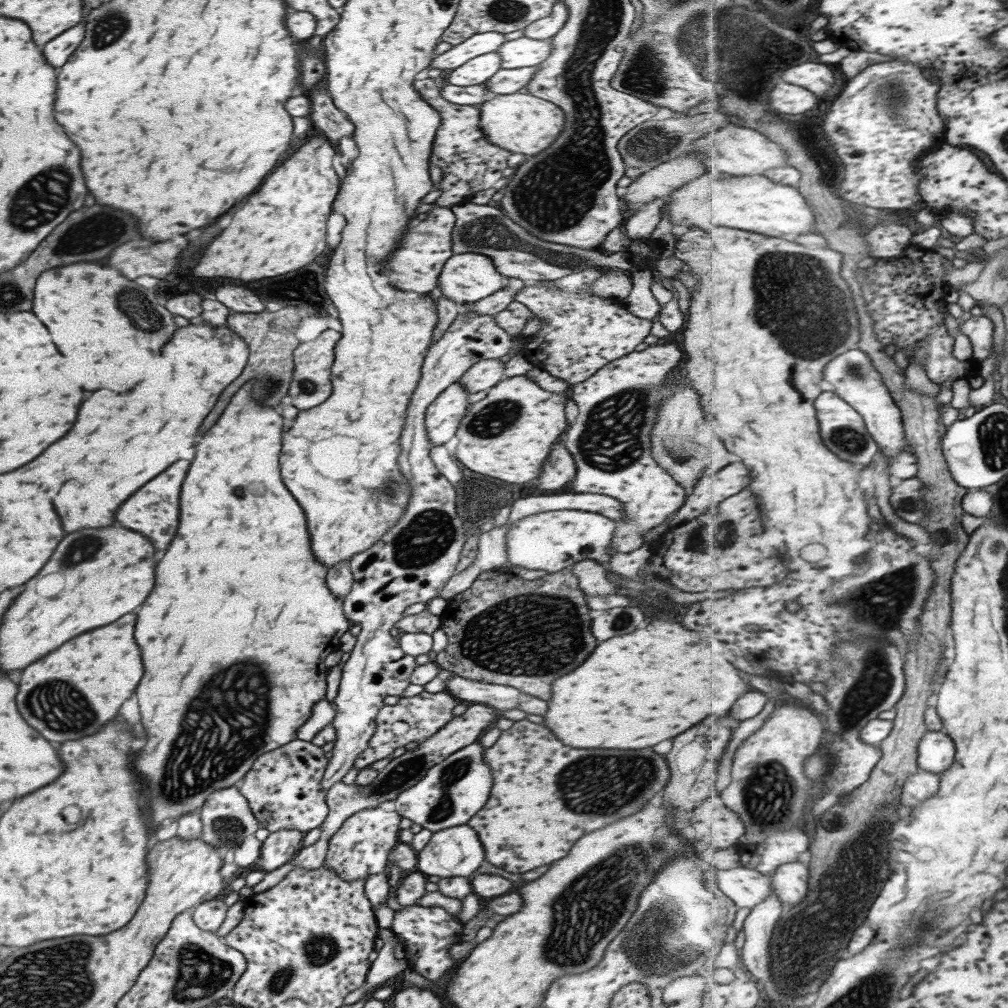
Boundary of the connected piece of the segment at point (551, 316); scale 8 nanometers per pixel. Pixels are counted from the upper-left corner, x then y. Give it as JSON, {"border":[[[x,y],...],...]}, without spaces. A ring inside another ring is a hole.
{"border":[[[593,267],[568,274],[557,280],[537,281],[537,284],[526,284],[525,282],[525,287],[521,288],[519,293],[515,293],[514,300],[524,304],[529,309],[530,314],[543,321],[539,332],[534,336],[524,338],[519,349],[519,353],[533,367],[574,385],[589,378],[605,364],[633,352],[633,349],[638,344],[643,343],[644,338],[649,335],[652,320],[633,316],[633,314],[627,312],[627,309],[622,306],[619,300],[593,296],[593,294],[587,292],[591,281],[595,281],[602,271]]]}

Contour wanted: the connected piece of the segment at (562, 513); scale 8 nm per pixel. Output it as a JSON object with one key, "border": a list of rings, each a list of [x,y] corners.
{"border":[[[571,509],[571,510],[547,511],[527,515],[519,520],[515,520],[515,523],[511,523],[511,525],[509,525],[509,529],[507,529],[507,535],[505,535],[505,546],[507,546],[507,563],[511,564],[511,566],[519,566],[519,568],[525,568],[525,570],[540,570],[548,573],[554,573],[561,569],[570,567],[572,564],[575,564],[580,560],[595,560],[597,561],[597,563],[603,566],[605,572],[619,575],[616,572],[612,572],[607,563],[609,560],[608,546],[609,543],[611,542],[611,537],[613,536],[613,529],[614,528],[612,520],[609,520],[609,518],[605,516],[601,516],[601,514],[595,514],[595,512],[581,512],[575,509]]]}

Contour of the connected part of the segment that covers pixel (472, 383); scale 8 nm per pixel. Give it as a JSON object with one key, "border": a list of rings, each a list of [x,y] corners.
{"border":[[[497,359],[481,360],[467,368],[457,381],[467,394],[481,392],[497,384],[503,378],[503,370],[504,364]]]}

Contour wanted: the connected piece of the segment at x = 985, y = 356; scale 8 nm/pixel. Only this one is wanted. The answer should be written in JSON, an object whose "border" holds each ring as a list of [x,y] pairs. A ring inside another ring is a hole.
{"border":[[[987,315],[971,316],[960,327],[961,333],[969,338],[977,360],[988,360],[993,348],[995,322]]]}

